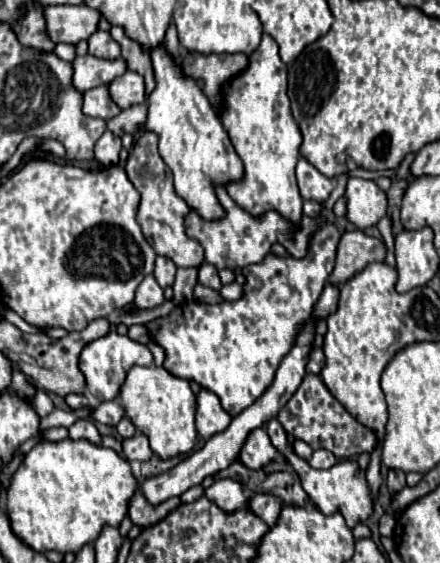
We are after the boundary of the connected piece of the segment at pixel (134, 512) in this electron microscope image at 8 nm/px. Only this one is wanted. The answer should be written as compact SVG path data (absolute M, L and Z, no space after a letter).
M138 489L136 495L134 495L134 499L130 501L130 519L138 527L150 527L156 521L164 519L174 507L178 507L178 503L180 503L180 499L178 497L172 497L172 499L164 501L164 503L160 503L156 507L156 505L148 503L146 497L142 495L142 491Z

